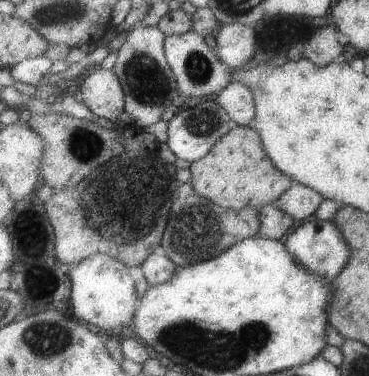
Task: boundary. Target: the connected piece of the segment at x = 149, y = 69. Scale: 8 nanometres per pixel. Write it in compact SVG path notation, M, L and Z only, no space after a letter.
M137 23L125 35L112 70L120 78L126 94L125 111L134 118L139 129L144 129L161 120L162 114L173 110L173 102L179 96L177 79L165 50L167 35L160 26L140 26Z

